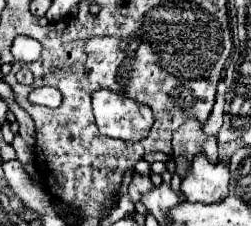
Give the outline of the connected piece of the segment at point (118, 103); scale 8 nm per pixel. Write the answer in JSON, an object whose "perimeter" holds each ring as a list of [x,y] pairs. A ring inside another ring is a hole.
{"perimeter":[[[96,89],[92,93],[92,107],[100,133],[114,139],[140,141],[150,133],[154,123],[148,105],[112,89]]]}

